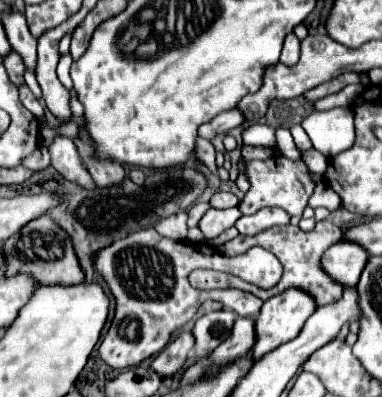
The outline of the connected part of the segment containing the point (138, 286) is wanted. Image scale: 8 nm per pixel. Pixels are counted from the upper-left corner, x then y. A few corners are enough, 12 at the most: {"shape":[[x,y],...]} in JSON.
{"shape":[[145,228],[95,268],[117,300],[99,346],[115,370],[159,354],[195,316],[197,268],[261,288],[281,262],[255,246],[227,258]]}

